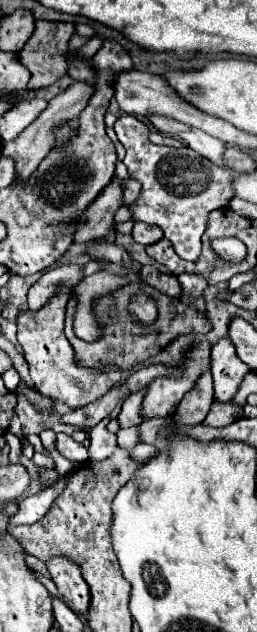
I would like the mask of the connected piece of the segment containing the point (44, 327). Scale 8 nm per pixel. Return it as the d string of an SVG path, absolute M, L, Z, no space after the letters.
M59 287L55 297L51 297L39 311L27 311L17 319L17 339L25 351L25 361L29 363L31 377L35 387L51 399L59 399L69 407L85 407L89 401L97 401L109 389L113 389L121 381L121 371L97 371L97 369L83 369L77 365L73 357L73 347L69 345L63 333L63 317L65 305L71 297L69 287Z

